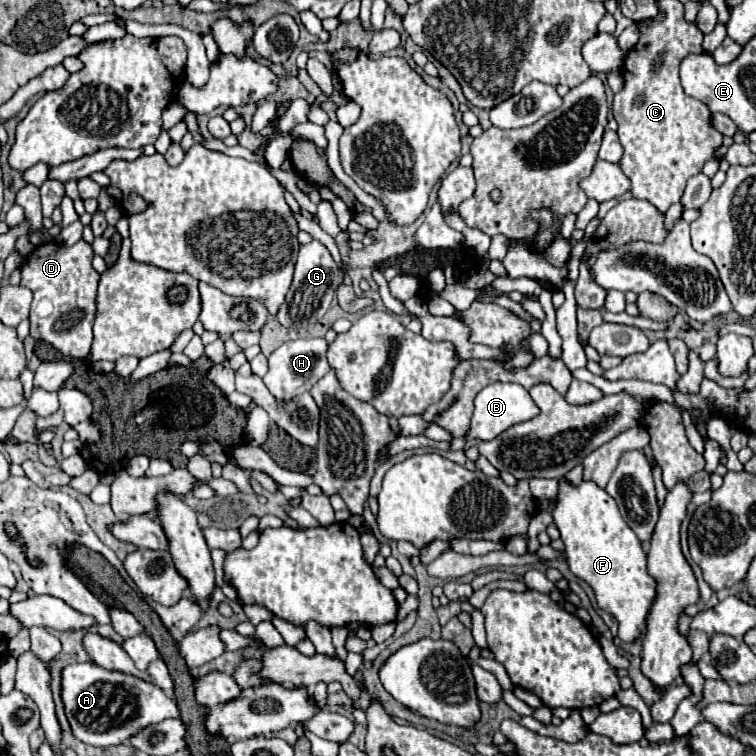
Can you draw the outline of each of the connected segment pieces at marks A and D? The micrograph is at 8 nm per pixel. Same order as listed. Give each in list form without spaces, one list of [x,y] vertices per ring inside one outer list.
[[[94,662],[62,668],[62,702],[72,734],[90,746],[124,744],[134,732],[166,718],[180,718],[174,698],[162,688],[132,674],[106,670]]]
[[[78,240],[74,246],[56,242],[40,244],[32,250],[22,266],[22,286],[34,294],[30,310],[30,336],[52,344],[68,358],[86,358],[92,344],[92,324],[96,310],[96,286],[100,274],[92,268],[92,248]]]

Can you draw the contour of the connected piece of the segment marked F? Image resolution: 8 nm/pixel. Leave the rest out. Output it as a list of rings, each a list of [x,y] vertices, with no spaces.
[[[560,478],[558,484],[560,488],[552,518],[566,546],[566,562],[572,574],[590,584],[598,606],[618,620],[618,636],[624,642],[632,642],[642,634],[656,592],[656,582],[646,572],[642,544],[622,520],[614,498],[596,482],[582,480],[576,486],[570,480]]]

